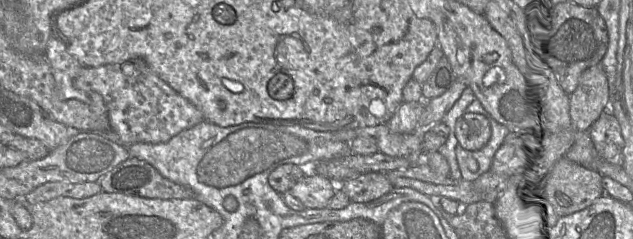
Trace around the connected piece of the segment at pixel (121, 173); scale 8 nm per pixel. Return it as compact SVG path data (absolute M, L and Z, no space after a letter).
M129 157L103 175L99 180L102 191L137 195L144 198L194 198L191 188L162 176L148 162Z

